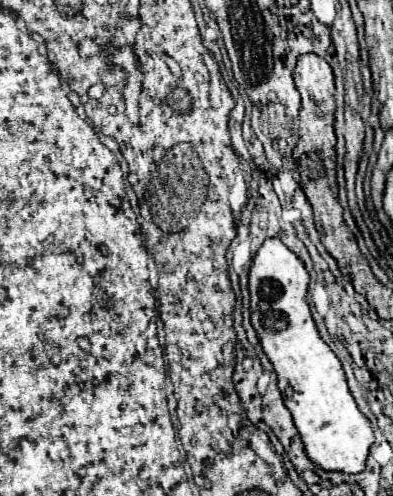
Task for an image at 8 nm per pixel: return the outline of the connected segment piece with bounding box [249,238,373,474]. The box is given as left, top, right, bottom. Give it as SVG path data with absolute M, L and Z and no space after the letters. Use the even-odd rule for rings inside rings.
M267 238L249 270L251 324L277 372L279 392L301 434L307 458L329 472L357 474L365 470L373 430L347 388L341 362L317 332L307 308L307 284L303 262L279 238Z

